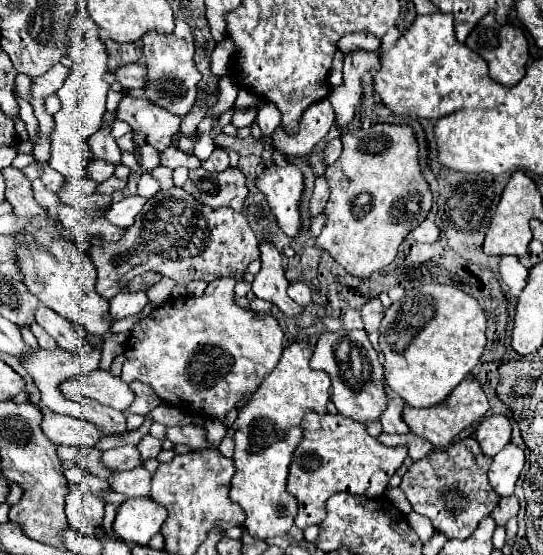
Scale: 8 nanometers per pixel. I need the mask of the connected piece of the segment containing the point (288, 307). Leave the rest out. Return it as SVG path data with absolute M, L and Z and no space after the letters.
M272 241L260 243L260 259L262 259L262 269L252 283L252 293L258 299L274 303L284 315L298 315L302 307L292 303L292 299L286 293L290 281L286 279L282 267L282 253L276 249Z

